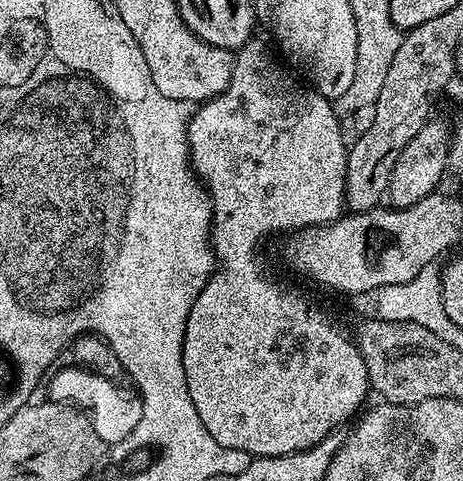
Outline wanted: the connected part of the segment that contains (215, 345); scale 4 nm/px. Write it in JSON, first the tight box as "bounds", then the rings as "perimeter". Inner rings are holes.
{"bounds":[182,38,371,458],"perimeter":[[[252,38],[243,48],[237,49],[230,84],[218,96],[198,104],[186,128],[186,141],[190,147],[190,166],[195,176],[204,185],[206,194],[210,198],[210,207],[214,210],[210,242],[218,261],[211,271],[210,279],[206,281],[200,294],[192,302],[192,310],[188,314],[186,333],[182,343],[182,365],[188,394],[192,394],[192,406],[196,406],[196,414],[200,414],[200,422],[204,422],[204,430],[208,430],[208,434],[212,434],[212,438],[216,438],[220,446],[228,446],[232,450],[244,450],[251,458],[296,454],[316,446],[326,436],[337,433],[338,427],[367,403],[365,402],[366,392],[371,391],[364,358],[353,339],[347,333],[346,336],[342,333],[341,326],[328,313],[321,312],[314,304],[309,304],[300,293],[285,292],[280,285],[274,284],[273,278],[266,273],[266,268],[262,265],[261,254],[258,253],[266,236],[272,235],[273,232],[286,234],[300,228],[315,228],[317,224],[330,224],[343,215],[347,207],[345,172],[348,151],[348,140],[342,137],[342,128],[338,125],[340,116],[335,105],[303,83],[297,75],[290,76],[289,70],[274,57],[275,49],[266,48],[265,42],[258,39]]]}

